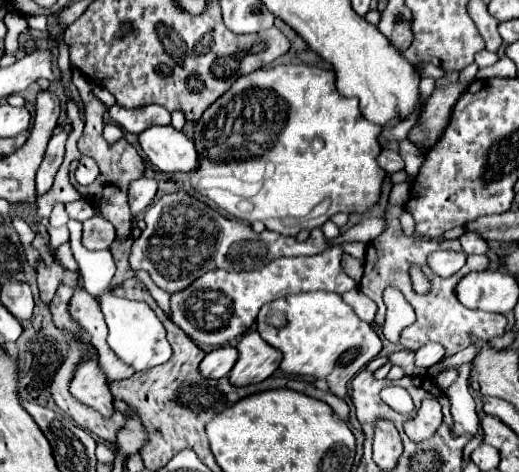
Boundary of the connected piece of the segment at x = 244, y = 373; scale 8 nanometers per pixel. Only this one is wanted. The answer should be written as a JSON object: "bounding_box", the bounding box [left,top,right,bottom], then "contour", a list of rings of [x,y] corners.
{"bounding_box":[230,331,280,387],"contour":[[[258,331],[246,333],[238,343],[238,361],[230,371],[230,383],[236,387],[246,387],[260,383],[270,377],[280,365],[280,351],[270,347]]]}

